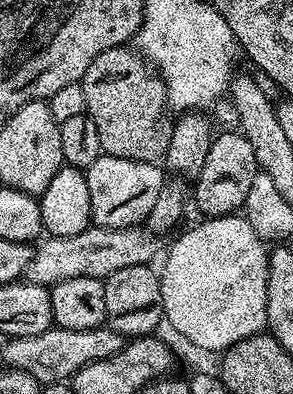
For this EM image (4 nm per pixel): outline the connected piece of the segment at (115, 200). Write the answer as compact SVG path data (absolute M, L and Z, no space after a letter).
M102 155L90 163L84 178L86 187L90 187L92 225L101 229L131 229L143 226L150 211L154 211L154 202L158 200L158 191L162 191L166 173L159 164L150 161Z

